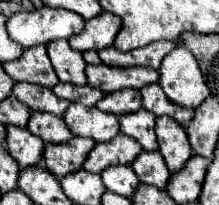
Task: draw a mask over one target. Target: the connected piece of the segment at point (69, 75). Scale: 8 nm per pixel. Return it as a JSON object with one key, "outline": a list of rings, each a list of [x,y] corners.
{"outline":[[[67,40],[49,42],[47,44],[47,52],[49,52],[51,64],[53,64],[59,80],[71,82],[71,84],[77,84],[77,86],[87,84],[87,78],[85,78],[85,60],[83,60],[81,52],[73,50],[67,44]]]}

